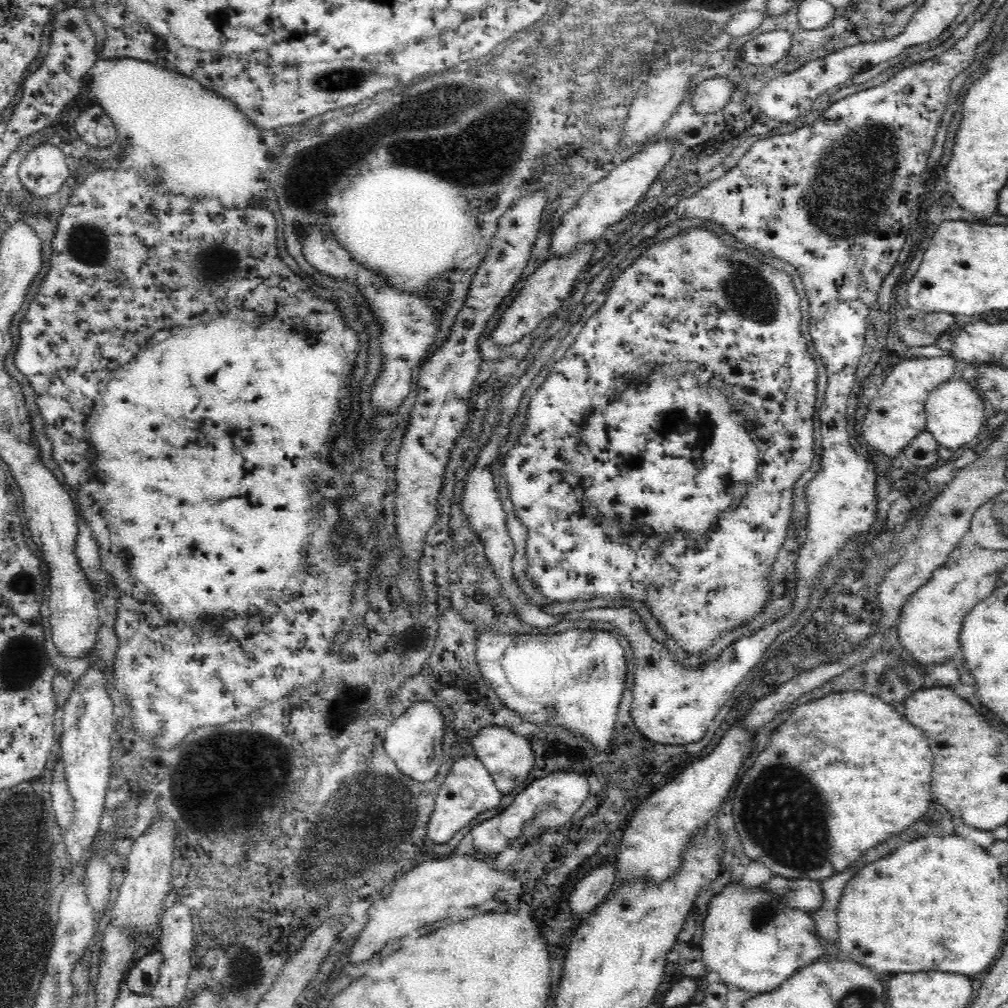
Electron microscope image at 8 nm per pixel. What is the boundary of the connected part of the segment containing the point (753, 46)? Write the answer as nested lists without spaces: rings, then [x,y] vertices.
[[[776,29],[752,38],[740,48],[740,56],[748,64],[774,64],[786,56],[792,44],[788,31]]]

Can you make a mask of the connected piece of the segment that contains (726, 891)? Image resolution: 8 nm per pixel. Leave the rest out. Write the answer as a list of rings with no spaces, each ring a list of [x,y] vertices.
[[[742,882],[727,884],[708,903],[706,914],[700,944],[701,961],[708,971],[717,972],[726,986],[743,989],[753,996],[776,990],[794,972],[814,964],[816,959],[825,955],[824,943],[817,935],[810,913],[788,907],[780,901],[780,897],[776,897],[776,893],[763,888],[747,888]]]

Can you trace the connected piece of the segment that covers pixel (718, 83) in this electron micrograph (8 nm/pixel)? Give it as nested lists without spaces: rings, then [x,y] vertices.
[[[710,78],[710,80],[704,80],[694,90],[692,106],[700,114],[718,112],[728,104],[732,94],[734,94],[734,84],[730,80],[726,80],[726,78]]]

